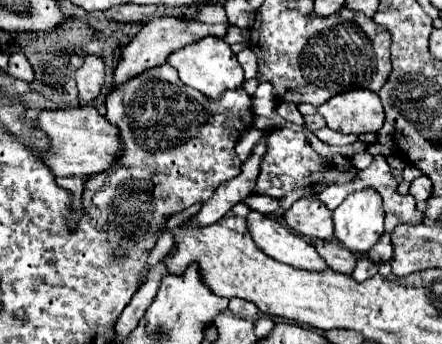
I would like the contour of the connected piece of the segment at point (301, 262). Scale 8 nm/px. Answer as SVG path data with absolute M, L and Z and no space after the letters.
M250 211L246 223L254 243L268 257L296 269L306 269L306 271L326 269L326 263L316 253L314 245L304 241L304 237L288 231L280 221L270 219L258 211Z

